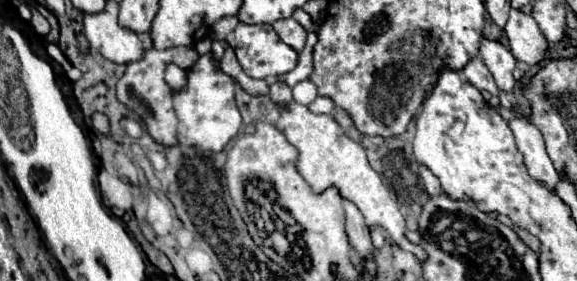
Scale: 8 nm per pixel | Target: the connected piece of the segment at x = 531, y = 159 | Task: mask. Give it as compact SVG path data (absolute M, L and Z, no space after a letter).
M513 119L509 123L517 149L523 155L523 163L527 165L527 173L535 177L535 181L543 181L547 189L555 191L555 185L559 183L559 175L553 169L551 159L547 157L543 135L537 131L535 125L531 125L529 119Z

